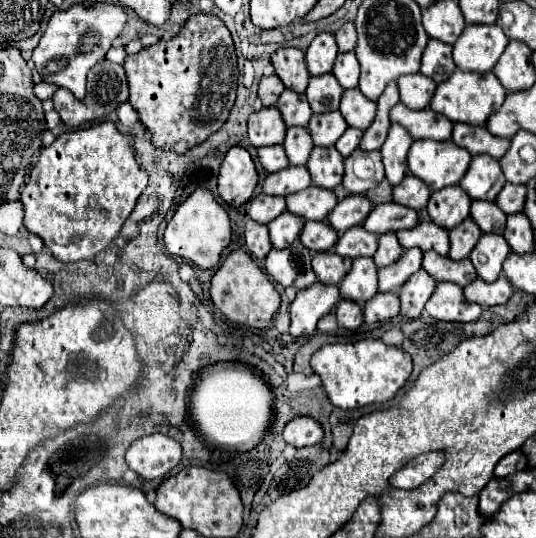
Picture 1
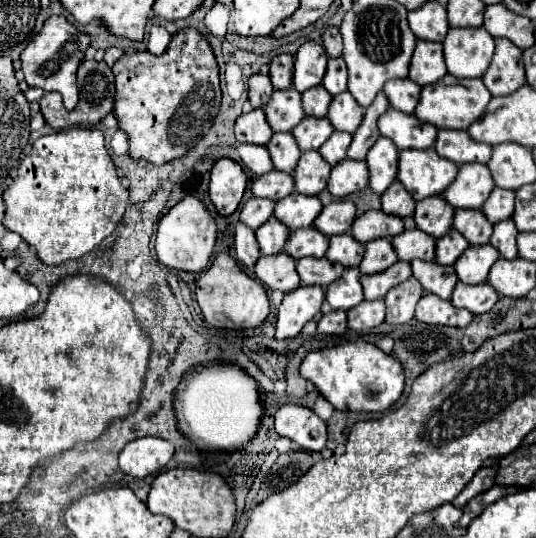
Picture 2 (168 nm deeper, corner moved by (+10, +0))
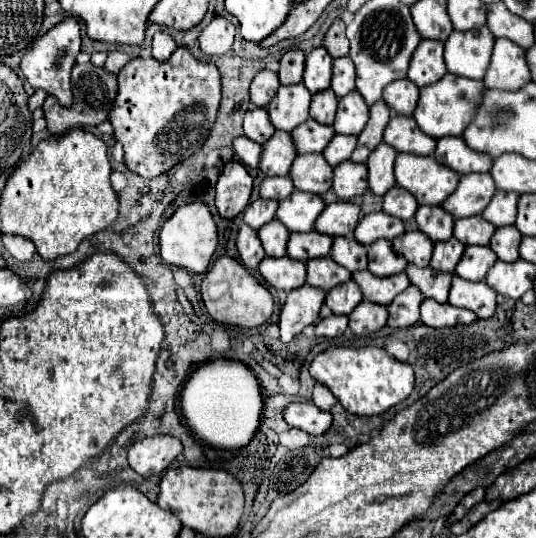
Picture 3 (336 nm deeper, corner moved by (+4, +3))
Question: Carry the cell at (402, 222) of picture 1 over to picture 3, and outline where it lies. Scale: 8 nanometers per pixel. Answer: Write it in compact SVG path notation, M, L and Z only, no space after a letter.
M380 211L380 213L370 213L364 215L354 231L354 237L362 245L370 245L372 241L378 239L388 239L392 241L394 237L400 237L404 233L404 225L400 219Z

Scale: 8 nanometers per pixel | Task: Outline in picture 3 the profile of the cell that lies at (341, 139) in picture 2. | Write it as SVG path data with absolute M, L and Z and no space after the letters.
M334 135L332 141L328 143L328 147L324 149L324 157L332 167L336 167L342 161L350 159L354 147L356 147L356 137L354 135Z

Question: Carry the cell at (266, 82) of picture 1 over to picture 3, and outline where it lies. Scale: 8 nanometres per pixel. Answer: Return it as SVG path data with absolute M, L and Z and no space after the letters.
M262 69L262 71L254 77L254 81L252 81L252 85L250 85L250 101L252 101L256 107L266 107L266 105L272 101L272 97L276 95L278 87L280 87L278 75L272 73L272 71L268 71L268 69Z

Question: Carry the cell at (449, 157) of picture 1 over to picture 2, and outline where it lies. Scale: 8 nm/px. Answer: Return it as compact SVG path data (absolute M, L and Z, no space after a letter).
M434 148L430 150L400 150L398 180L414 200L442 194L456 178L458 166L442 160Z

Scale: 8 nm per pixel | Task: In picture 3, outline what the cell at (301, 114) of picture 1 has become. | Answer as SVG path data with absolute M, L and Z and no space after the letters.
M304 83L280 87L276 97L268 105L270 121L276 129L292 131L300 123L308 119L308 107L310 107L312 95L308 89L304 89Z

